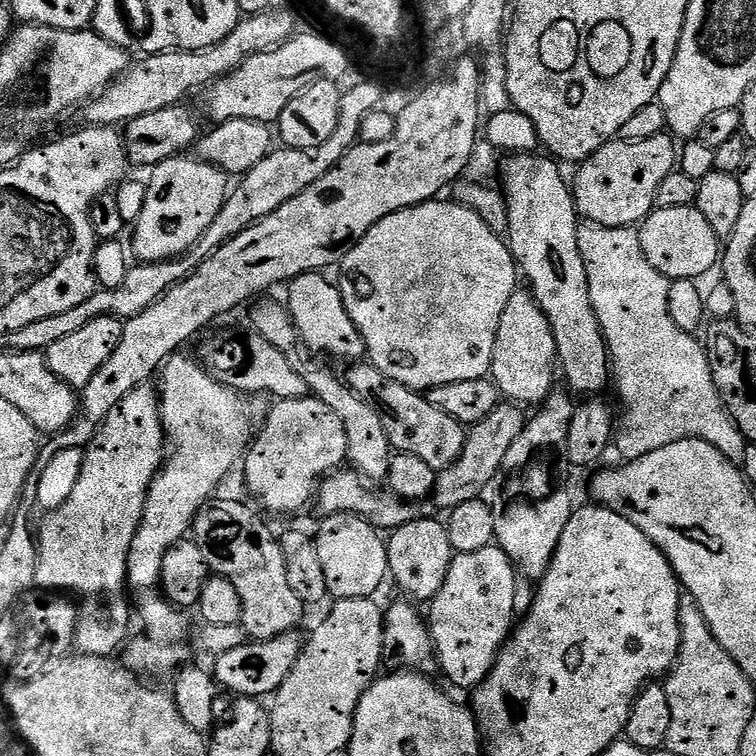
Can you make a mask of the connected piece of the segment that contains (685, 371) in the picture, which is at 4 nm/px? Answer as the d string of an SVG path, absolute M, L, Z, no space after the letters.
M584 220L580 226L580 249L590 286L590 300L608 344L610 372L614 384L620 387L620 400L624 403L624 429L621 432L619 429L615 437L615 451L620 451L625 461L637 460L650 454L650 450L662 450L662 446L670 446L670 442L701 440L710 442L710 446L717 448L727 460L743 461L749 443L742 430L738 430L732 421L732 415L718 394L705 345L701 341L699 344L693 333L678 330L674 324L668 305L670 281L654 270L650 262L646 262L639 231L635 227L615 228Z

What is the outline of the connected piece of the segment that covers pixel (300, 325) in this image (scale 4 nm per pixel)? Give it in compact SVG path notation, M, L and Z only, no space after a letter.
M323 273L300 275L289 283L286 307L301 336L301 343L314 354L322 352L347 362L359 361L364 355L364 340L357 332L339 287L326 279Z

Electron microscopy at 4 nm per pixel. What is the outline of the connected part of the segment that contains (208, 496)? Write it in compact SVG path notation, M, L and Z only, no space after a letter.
M177 354L169 356L159 373L158 395L160 398L160 421L164 424L166 444L170 451L166 463L152 479L144 517L134 534L134 542L128 555L128 584L152 584L161 579L164 556L169 548L179 544L193 531L196 516L201 508L217 495L216 487L232 472L232 467L243 461L253 439L254 424L248 417L245 397L221 380L216 379L199 359Z

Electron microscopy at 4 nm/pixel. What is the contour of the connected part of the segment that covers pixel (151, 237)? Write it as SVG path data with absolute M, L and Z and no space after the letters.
M188 154L163 160L151 169L149 176L152 177L146 180L146 203L131 229L130 243L135 259L146 264L172 260L192 249L206 234L210 222L218 218L218 210L222 210L230 191L230 180L224 171Z

